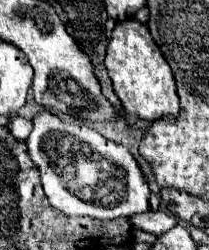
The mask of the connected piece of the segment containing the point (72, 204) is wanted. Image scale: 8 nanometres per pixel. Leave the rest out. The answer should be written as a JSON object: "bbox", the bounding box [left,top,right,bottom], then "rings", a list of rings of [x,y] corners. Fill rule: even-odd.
{"bbox":[25,108,149,220],"rings":[[[41,108],[37,112],[37,116],[33,118],[33,130],[27,136],[25,144],[27,144],[29,158],[35,162],[37,170],[41,174],[41,186],[43,186],[51,206],[61,210],[63,214],[89,216],[89,218],[97,218],[97,220],[113,220],[119,216],[131,218],[133,214],[149,210],[149,186],[141,174],[137,160],[131,156],[131,152],[125,146],[103,138],[97,130],[93,130],[89,126],[67,124],[53,110]]]}

